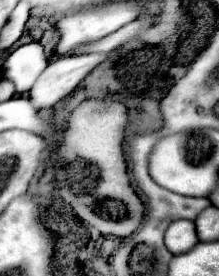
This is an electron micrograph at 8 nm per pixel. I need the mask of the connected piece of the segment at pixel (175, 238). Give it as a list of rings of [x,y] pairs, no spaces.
[[[186,219],[172,221],[170,227],[166,229],[164,243],[172,255],[180,255],[182,251],[190,251],[190,247],[194,247],[194,243],[198,243],[194,223],[186,221]]]

